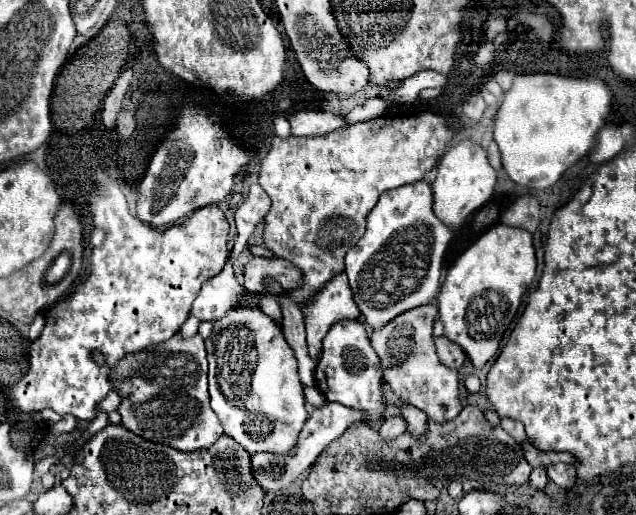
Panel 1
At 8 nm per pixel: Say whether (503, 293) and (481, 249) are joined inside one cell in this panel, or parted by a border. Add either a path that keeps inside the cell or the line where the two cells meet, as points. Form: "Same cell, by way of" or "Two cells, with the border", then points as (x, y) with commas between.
Same cell, by way of (490, 271)

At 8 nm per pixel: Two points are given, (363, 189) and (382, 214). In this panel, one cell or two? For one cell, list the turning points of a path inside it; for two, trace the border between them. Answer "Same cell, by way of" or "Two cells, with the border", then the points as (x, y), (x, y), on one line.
Two cells, with the border (345, 272), (346, 252), (353, 248), (366, 233), (367, 217), (378, 203), (379, 197), (384, 192), (424, 179)

